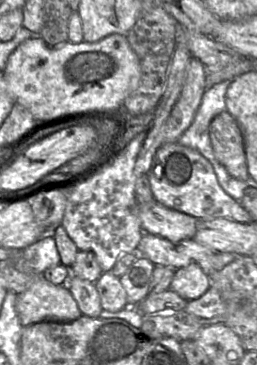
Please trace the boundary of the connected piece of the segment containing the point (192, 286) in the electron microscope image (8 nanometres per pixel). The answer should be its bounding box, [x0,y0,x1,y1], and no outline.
[170,264,210,301]

